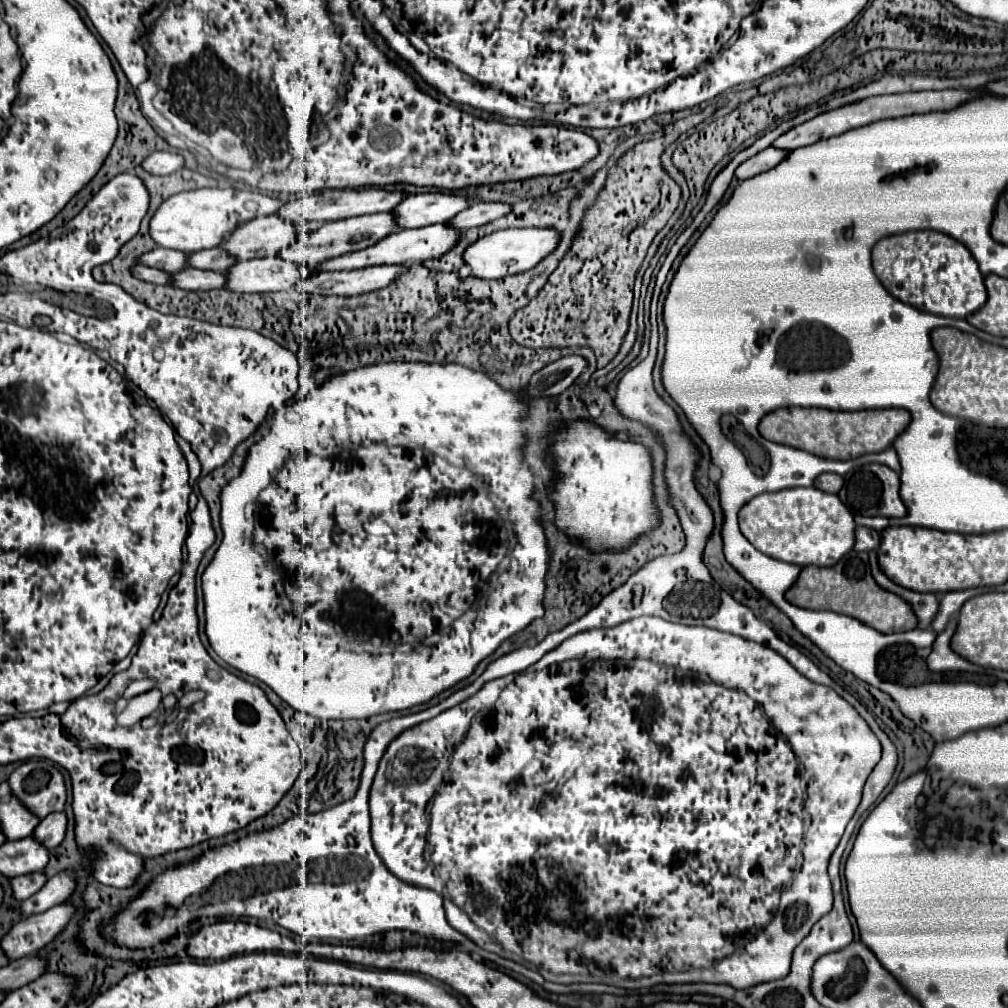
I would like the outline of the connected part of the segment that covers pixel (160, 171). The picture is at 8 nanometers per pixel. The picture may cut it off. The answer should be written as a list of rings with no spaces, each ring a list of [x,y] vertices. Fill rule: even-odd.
[[[155,151],[143,161],[143,169],[147,169],[153,175],[171,175],[173,171],[183,167],[185,167],[183,155],[171,151]]]

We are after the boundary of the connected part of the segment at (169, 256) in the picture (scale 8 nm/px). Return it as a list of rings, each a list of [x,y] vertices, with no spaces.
[[[157,247],[149,253],[145,253],[139,259],[139,263],[149,265],[149,267],[157,267],[157,269],[163,269],[163,271],[169,271],[169,273],[179,273],[179,271],[187,269],[187,255],[189,253],[183,253],[183,251]]]

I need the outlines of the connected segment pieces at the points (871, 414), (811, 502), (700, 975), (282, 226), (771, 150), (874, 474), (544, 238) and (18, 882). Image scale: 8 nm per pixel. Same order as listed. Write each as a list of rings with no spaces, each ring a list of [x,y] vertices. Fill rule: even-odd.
[[[783,407],[775,409],[759,423],[759,433],[781,445],[789,445],[811,455],[825,459],[849,459],[867,453],[879,453],[891,447],[895,437],[907,429],[911,413],[907,409],[871,409],[871,411],[831,411],[831,409],[805,409]]]
[[[793,487],[777,493],[763,493],[753,497],[741,511],[739,511],[739,529],[749,539],[749,543],[759,549],[761,553],[781,559],[795,565],[817,565],[817,567],[831,567],[839,563],[855,545],[855,519],[851,511],[841,503],[837,495],[823,493],[815,487]]]
[[[639,617],[639,619],[631,619],[631,621],[627,621],[627,623],[623,623],[623,625],[617,625],[617,627],[609,627],[609,629],[593,629],[593,631],[583,631],[583,633],[579,633],[579,635],[573,635],[573,637],[571,637],[571,639],[567,639],[567,641],[563,641],[563,643],[561,643],[561,645],[559,645],[559,647],[557,647],[557,649],[553,649],[553,651],[549,651],[549,653],[547,653],[547,659],[549,659],[549,663],[561,663],[561,661],[567,661],[567,660],[569,660],[569,659],[579,659],[579,660],[584,660],[584,661],[589,661],[589,667],[585,667],[585,665],[571,665],[571,669],[551,669],[551,667],[549,667],[549,665],[547,665],[547,663],[545,663],[545,657],[543,657],[543,659],[541,659],[541,661],[537,661],[537,663],[535,663],[535,665],[531,665],[531,667],[529,667],[529,669],[525,669],[525,671],[523,671],[523,673],[517,673],[517,675],[515,675],[515,677],[513,677],[513,681],[509,681],[509,683],[507,683],[507,685],[505,685],[505,689],[503,689],[503,691],[501,691],[501,693],[499,693],[499,697],[497,697],[497,701],[495,701],[495,703],[489,703],[489,705],[487,705],[487,707],[485,707],[485,709],[481,709],[481,711],[479,711],[479,713],[477,713],[477,715],[475,715],[475,695],[471,695],[471,697],[469,697],[469,699],[465,699],[465,701],[461,701],[461,703],[459,703],[459,705],[455,705],[455,707],[451,707],[451,709],[447,709],[447,711],[443,711],[443,713],[439,713],[439,715],[437,715],[437,717],[433,717],[433,719],[429,719],[429,721],[425,721],[425,723],[419,723],[419,725],[415,725],[415,727],[411,727],[411,729],[405,729],[405,731],[403,731],[403,733],[401,733],[401,735],[399,735],[399,737],[395,737],[395,739],[393,739],[393,741],[391,741],[391,745],[389,745],[389,747],[387,747],[387,751],[385,751],[385,755],[383,755],[383,759],[381,759],[381,763],[379,763],[379,769],[377,769],[377,775],[375,775],[375,781],[373,781],[373,787],[371,787],[371,795],[369,795],[369,811],[371,811],[371,839],[373,839],[373,845],[375,845],[375,851],[377,851],[377,855],[379,855],[379,857],[381,857],[381,859],[383,859],[383,863],[385,863],[385,865],[387,865],[387,869],[389,869],[389,871],[391,871],[391,873],[393,873],[393,875],[397,875],[397,877],[399,877],[399,879],[403,879],[403,881],[411,881],[411,883],[413,883],[413,885],[419,885],[419,887],[427,887],[427,889],[433,889],[433,891],[437,891],[437,893],[439,893],[439,895],[441,895],[441,897],[443,897],[443,893],[449,893],[449,897],[443,897],[443,903],[445,903],[445,913],[447,913],[447,921],[449,921],[449,925],[451,925],[451,927],[455,927],[455,929],[457,929],[457,931],[461,931],[461,933],[463,933],[463,935],[467,935],[467,937],[469,937],[469,929],[471,929],[471,921],[473,921],[473,923],[475,923],[475,925],[477,925],[477,927],[479,927],[479,929],[483,929],[483,931],[485,931],[485,933],[487,933],[487,935],[489,935],[489,937],[493,937],[493,939],[495,939],[495,941],[497,941],[497,943],[499,943],[499,949],[503,949],[503,951],[505,951],[505,953],[507,953],[507,955],[509,955],[509,953],[511,953],[511,957],[509,957],[509,959],[513,959],[513,961],[525,961],[525,963],[527,963],[527,967],[531,967],[531,969],[537,969],[537,971],[541,971],[541,975],[543,975],[543,977],[545,977],[545,979],[547,979],[547,981],[555,981],[555,983],[579,983],[579,981],[589,981],[589,983],[607,983],[607,985],[615,985],[615,987],[625,987],[625,989],[633,989],[633,987],[639,987],[639,983],[637,983],[637,981],[639,981],[639,979],[641,979],[641,977],[653,977],[653,975],[657,975],[657,973],[662,973],[662,977],[663,977],[663,983],[665,983],[665,984],[678,984],[678,983],[695,983],[695,982],[705,982],[705,983],[729,983],[729,985],[733,985],[733,987],[735,987],[735,989],[745,989],[745,987],[753,987],[753,985],[759,985],[759,983],[765,983],[765,981],[775,981],[775,979],[783,979],[783,977],[785,977],[785,975],[787,975],[787,973],[789,973],[789,967],[791,967],[791,955],[793,955],[793,951],[795,951],[795,947],[797,947],[797,945],[799,945],[799,943],[801,943],[801,941],[803,941],[803,939],[805,939],[805,937],[807,937],[807,935],[809,935],[809,931],[811,931],[811,927],[813,927],[813,925],[815,925],[815,923],[817,923],[817,921],[819,921],[819,919],[821,919],[821,917],[823,917],[823,915],[825,915],[825,913],[829,913],[829,911],[831,911],[831,905],[833,905],[833,893],[831,893],[831,881],[829,881],[829,877],[827,877],[827,865],[829,865],[829,857],[831,857],[831,853],[833,853],[833,851],[835,851],[835,847],[837,847],[837,845],[839,845],[839,839],[841,839],[841,835],[843,835],[843,831],[845,831],[845,825],[847,825],[847,823],[849,823],[849,819],[851,819],[851,817],[853,817],[853,813],[855,813],[855,809],[857,809],[857,805],[859,805],[859,797],[861,797],[861,791],[863,791],[863,785],[865,785],[865,781],[867,781],[867,777],[869,777],[869,773],[871,773],[871,769],[873,769],[873,767],[875,767],[875,765],[877,765],[877,763],[879,763],[879,757],[881,757],[881,745],[879,745],[879,739],[877,739],[877,737],[875,737],[875,733],[873,733],[873,731],[871,731],[871,727],[869,727],[869,725],[867,725],[867,721],[865,721],[865,719],[863,719],[863,717],[859,717],[859,713],[857,713],[857,711],[855,711],[855,709],[853,709],[853,707],[851,707],[851,705],[849,705],[849,703],[847,703],[847,701],[845,701],[845,699],[843,699],[843,697],[839,697],[839,695],[837,695],[837,693],[835,693],[835,691],[833,691],[833,689],[831,689],[831,687],[823,687],[823,685],[819,685],[819,683],[813,683],[813,681],[809,681],[809,679],[807,679],[807,677],[803,677],[803,675],[801,675],[801,673],[799,673],[799,671],[797,671],[797,669],[793,669],[793,667],[791,667],[791,665],[789,665],[789,661],[787,661],[787,659],[783,659],[783,657],[781,657],[781,655],[779,655],[779,653],[775,653],[775,651],[771,651],[771,649],[769,649],[769,647],[765,647],[765,645],[759,645],[759,643],[753,643],[753,641],[749,641],[749,639],[743,639],[743,637],[737,637],[737,635],[731,635],[731,633],[723,633],[723,631],[717,631],[717,629],[709,629],[709,627],[687,627],[687,625],[679,625],[679,623],[669,623],[669,621],[661,621],[661,619],[659,619],[659,617]],[[618,659],[649,659],[649,661],[631,661],[631,665],[621,665],[621,663],[619,663],[619,661],[615,661],[615,660],[618,660]],[[683,671],[688,671],[688,672],[691,672],[691,673],[701,673],[701,674],[705,674],[705,675],[709,675],[709,677],[711,677],[711,679],[713,679],[713,681],[709,681],[709,679],[707,679],[707,677],[691,677],[691,673],[683,673]],[[769,721],[771,721],[771,723],[773,723],[773,725],[775,725],[775,727],[777,727],[777,729],[769,729]],[[779,733],[783,733],[783,739],[785,739],[785,743],[779,743],[779,741],[773,741],[773,735],[775,735],[775,737],[779,737]]]
[[[275,213],[239,225],[221,247],[241,261],[255,257],[275,257],[279,249],[295,243],[297,233],[297,225],[283,221],[283,217]]]
[[[771,145],[771,147],[763,149],[761,153],[757,153],[755,157],[747,159],[745,163],[741,163],[741,165],[737,167],[737,171],[735,171],[735,177],[743,181],[743,179],[755,177],[755,175],[759,175],[759,173],[765,173],[765,171],[769,171],[771,167],[779,165],[781,161],[785,161],[789,153],[791,153],[789,149],[775,149],[775,147]]]
[[[863,465],[845,481],[845,503],[857,515],[903,517],[907,509],[899,497],[899,475],[885,465]]]
[[[503,229],[491,235],[481,237],[463,253],[465,263],[471,267],[471,275],[481,279],[499,279],[515,273],[523,273],[533,269],[539,261],[543,261],[549,253],[559,245],[561,235],[555,229]]]
[[[43,871],[15,877],[15,879],[11,881],[11,885],[13,885],[13,897],[19,899],[19,901],[25,901],[25,899],[29,899],[31,895],[35,895],[45,883],[47,883],[47,875],[45,875]]]

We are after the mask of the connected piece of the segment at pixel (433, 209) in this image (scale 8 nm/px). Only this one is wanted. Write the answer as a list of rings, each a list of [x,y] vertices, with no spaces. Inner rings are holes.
[[[419,193],[407,197],[401,205],[395,207],[395,217],[401,229],[427,227],[435,223],[447,223],[451,217],[467,209],[473,201],[463,195],[447,193]]]

